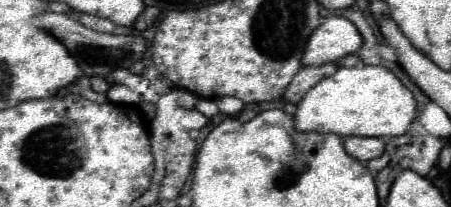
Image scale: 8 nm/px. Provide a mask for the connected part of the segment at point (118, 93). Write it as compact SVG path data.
M113 85L109 91L107 91L107 99L113 101L113 103L135 103L135 93L125 87L125 85Z

